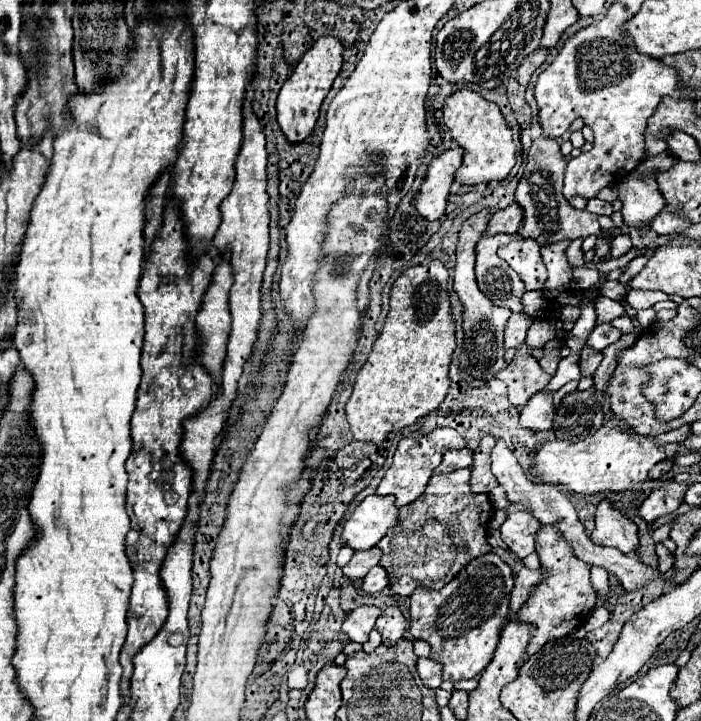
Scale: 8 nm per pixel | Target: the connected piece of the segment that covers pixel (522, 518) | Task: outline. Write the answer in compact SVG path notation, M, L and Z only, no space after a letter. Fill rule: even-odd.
M515 511L509 513L505 523L501 525L501 539L519 559L525 559L529 553L535 551L533 535L539 527L541 523L529 511Z

